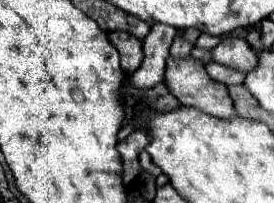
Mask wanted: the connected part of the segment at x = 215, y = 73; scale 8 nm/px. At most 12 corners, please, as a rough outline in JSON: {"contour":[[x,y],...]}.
{"contour":[[215,61],[205,65],[213,81],[237,85],[245,79],[243,73],[223,67]]}

